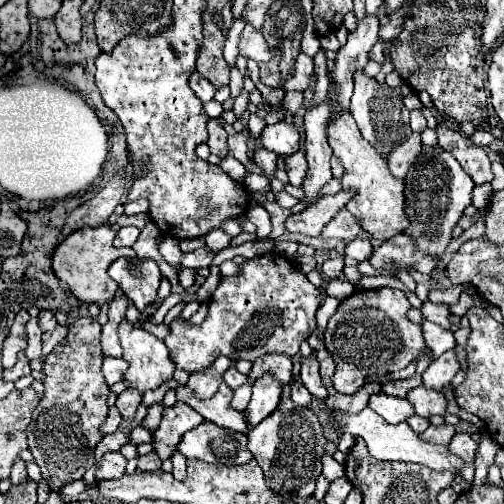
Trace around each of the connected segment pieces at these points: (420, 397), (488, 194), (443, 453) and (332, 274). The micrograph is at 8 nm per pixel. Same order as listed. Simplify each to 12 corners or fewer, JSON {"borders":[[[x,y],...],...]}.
{"borders":[[[414,387],[406,399],[422,417],[446,415],[442,391]],[[491,183],[475,185],[472,205],[485,209],[494,194]],[[370,407],[336,415],[374,459],[420,463],[460,475],[466,463],[424,441],[408,423],[390,425]],[[344,257],[322,263],[322,275],[332,281],[344,277]]]}

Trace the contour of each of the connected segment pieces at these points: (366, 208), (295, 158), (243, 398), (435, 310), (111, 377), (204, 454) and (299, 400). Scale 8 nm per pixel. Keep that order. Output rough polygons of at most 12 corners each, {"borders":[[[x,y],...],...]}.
{"borders":[[[350,111],[328,125],[344,163],[348,211],[374,239],[410,227],[404,179],[388,169]],[[304,153],[286,157],[290,183],[300,187],[304,179]],[[246,383],[234,391],[232,407],[244,411],[252,387]],[[426,301],[422,315],[432,323],[450,327],[448,305]],[[104,357],[102,373],[108,385],[124,379],[128,363],[120,357]],[[202,423],[184,433],[186,459],[244,465],[254,459],[244,433]],[[298,377],[292,387],[292,401],[300,407],[312,403],[312,395],[300,383]]]}

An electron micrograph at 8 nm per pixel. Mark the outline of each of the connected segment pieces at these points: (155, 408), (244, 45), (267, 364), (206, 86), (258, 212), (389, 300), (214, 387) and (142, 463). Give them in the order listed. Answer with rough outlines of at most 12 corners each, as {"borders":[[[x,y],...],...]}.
{"borders":[[[164,403],[150,405],[144,425],[156,429],[160,423]],[[246,25],[240,53],[258,63],[272,59],[270,45],[262,29]],[[264,355],[248,371],[254,385],[266,373],[280,385],[292,377],[292,359]],[[192,73],[190,87],[200,101],[210,101],[214,85]],[[260,205],[248,211],[248,221],[256,225],[258,237],[270,235],[270,215]],[[356,291],[328,319],[334,389],[410,365],[426,347],[410,301]],[[220,357],[192,373],[186,387],[208,399],[218,391],[232,359]],[[154,451],[138,457],[144,471],[162,471],[162,459]]]}

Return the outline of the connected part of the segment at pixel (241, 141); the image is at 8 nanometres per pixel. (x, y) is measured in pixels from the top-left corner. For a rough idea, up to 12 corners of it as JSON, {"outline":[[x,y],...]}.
{"outline":[[246,125],[238,135],[228,137],[230,153],[246,171],[268,177],[248,157],[250,131]]}

